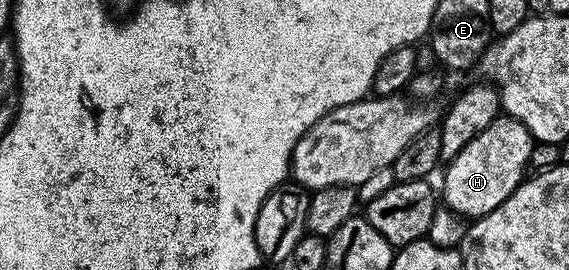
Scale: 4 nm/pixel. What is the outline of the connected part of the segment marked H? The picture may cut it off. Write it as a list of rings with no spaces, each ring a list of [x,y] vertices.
[[[509,117],[494,119],[484,133],[472,137],[472,141],[445,164],[446,180],[442,183],[442,191],[440,187],[441,202],[467,221],[482,219],[492,213],[492,209],[500,206],[524,182],[535,142],[534,136],[520,121]]]

